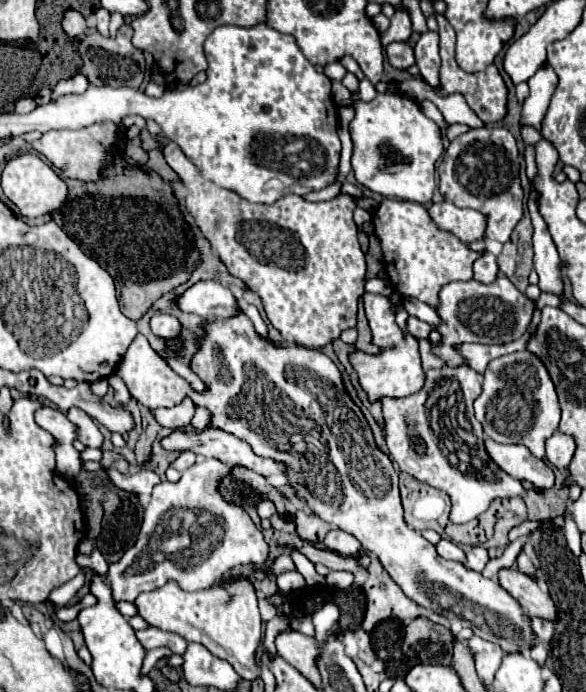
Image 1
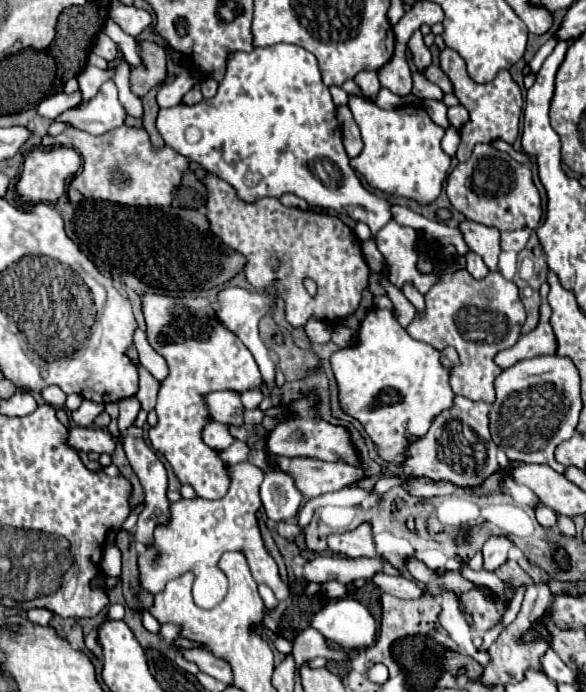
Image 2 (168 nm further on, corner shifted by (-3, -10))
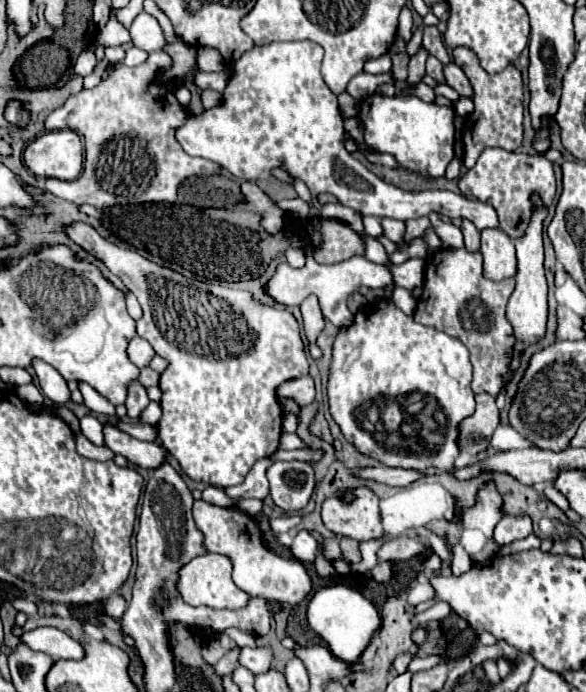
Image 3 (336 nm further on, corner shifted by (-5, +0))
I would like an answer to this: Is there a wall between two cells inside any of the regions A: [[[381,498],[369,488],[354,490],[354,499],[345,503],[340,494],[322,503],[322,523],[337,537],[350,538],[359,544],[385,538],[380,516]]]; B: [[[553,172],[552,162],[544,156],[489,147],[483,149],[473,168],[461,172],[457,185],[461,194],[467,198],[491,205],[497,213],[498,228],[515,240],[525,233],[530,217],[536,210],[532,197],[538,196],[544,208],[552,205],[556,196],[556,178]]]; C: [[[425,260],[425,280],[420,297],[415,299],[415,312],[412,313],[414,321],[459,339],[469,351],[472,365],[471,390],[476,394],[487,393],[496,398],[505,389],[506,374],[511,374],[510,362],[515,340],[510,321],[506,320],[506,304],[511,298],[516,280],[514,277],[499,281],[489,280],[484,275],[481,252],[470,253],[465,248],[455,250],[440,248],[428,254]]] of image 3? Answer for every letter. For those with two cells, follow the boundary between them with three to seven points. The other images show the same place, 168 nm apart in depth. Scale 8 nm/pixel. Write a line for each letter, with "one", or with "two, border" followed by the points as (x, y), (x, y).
A: one
B: one
C: one

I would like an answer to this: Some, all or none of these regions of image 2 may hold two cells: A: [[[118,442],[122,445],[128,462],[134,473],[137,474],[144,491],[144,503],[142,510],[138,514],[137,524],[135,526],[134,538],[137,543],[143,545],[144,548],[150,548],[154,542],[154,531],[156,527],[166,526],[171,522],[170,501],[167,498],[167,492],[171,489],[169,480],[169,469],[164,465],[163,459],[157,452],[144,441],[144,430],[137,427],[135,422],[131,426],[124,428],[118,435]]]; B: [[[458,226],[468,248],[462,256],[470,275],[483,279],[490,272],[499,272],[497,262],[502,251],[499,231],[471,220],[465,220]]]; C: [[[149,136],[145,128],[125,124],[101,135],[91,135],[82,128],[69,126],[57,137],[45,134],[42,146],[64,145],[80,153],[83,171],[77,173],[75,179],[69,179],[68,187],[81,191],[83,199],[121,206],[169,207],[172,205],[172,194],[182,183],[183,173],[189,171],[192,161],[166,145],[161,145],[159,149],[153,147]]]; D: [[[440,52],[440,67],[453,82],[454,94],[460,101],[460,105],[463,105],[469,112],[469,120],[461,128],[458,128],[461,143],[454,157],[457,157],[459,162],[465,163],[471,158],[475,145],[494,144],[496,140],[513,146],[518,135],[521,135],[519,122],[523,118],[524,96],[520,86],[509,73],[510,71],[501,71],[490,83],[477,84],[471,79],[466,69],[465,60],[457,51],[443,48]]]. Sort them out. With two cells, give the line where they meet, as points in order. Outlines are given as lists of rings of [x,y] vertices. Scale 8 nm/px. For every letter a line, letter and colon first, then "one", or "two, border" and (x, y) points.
A: one
B: two, border (468, 250), (472, 249), (481, 257), (489, 272)
C: one
D: one

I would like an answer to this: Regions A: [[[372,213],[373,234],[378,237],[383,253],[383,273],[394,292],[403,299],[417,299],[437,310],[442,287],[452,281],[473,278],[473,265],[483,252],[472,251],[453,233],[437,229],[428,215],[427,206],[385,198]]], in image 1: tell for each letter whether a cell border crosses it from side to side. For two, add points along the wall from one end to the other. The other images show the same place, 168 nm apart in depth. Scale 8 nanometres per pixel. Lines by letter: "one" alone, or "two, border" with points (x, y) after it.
A: one

